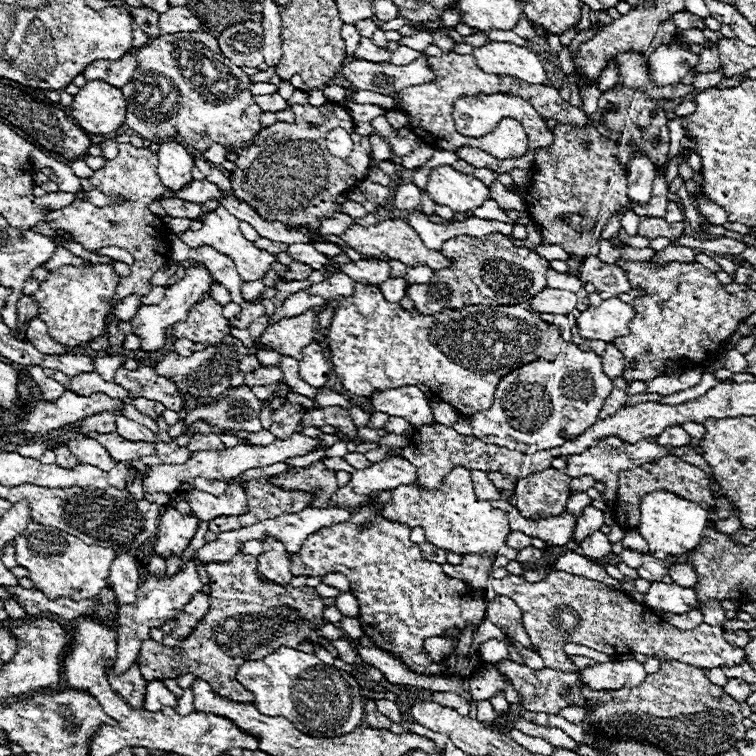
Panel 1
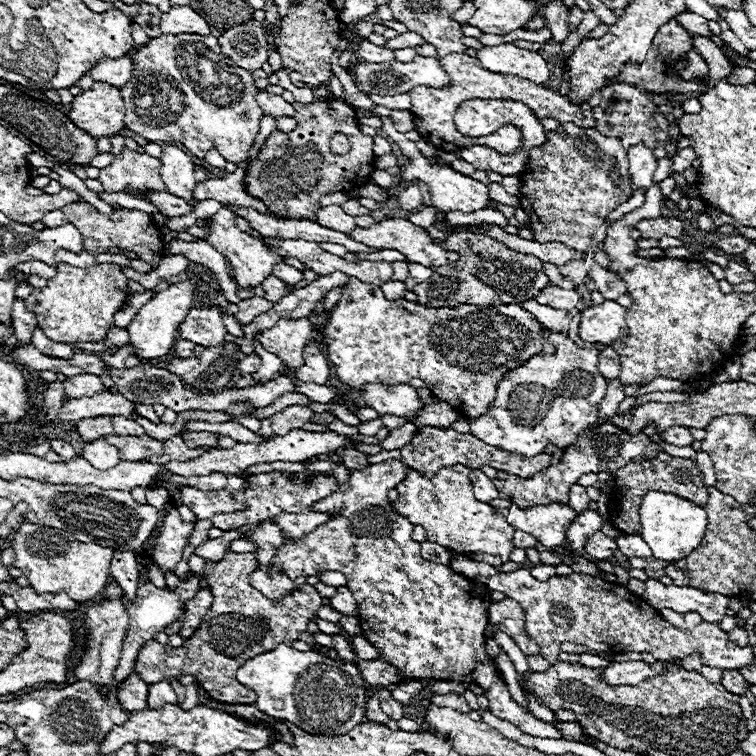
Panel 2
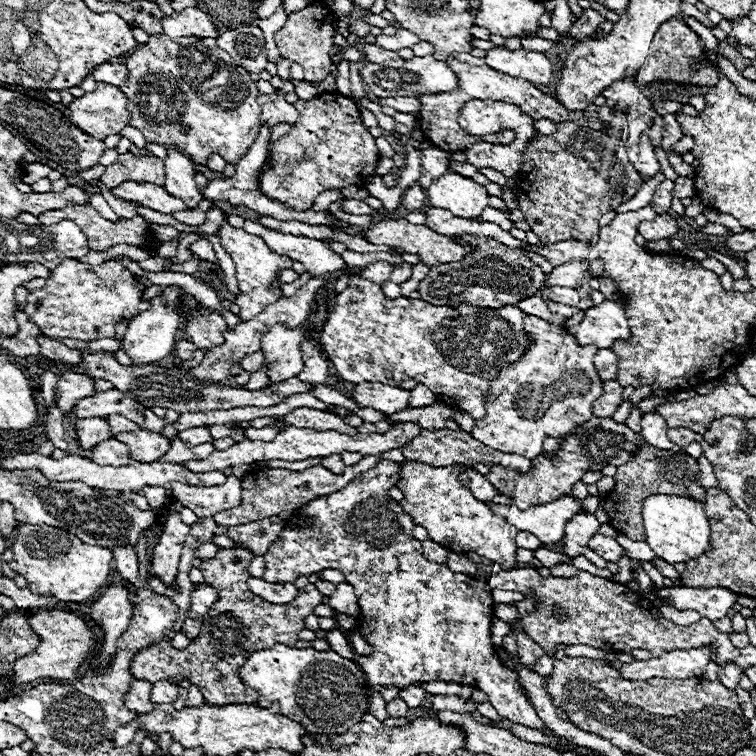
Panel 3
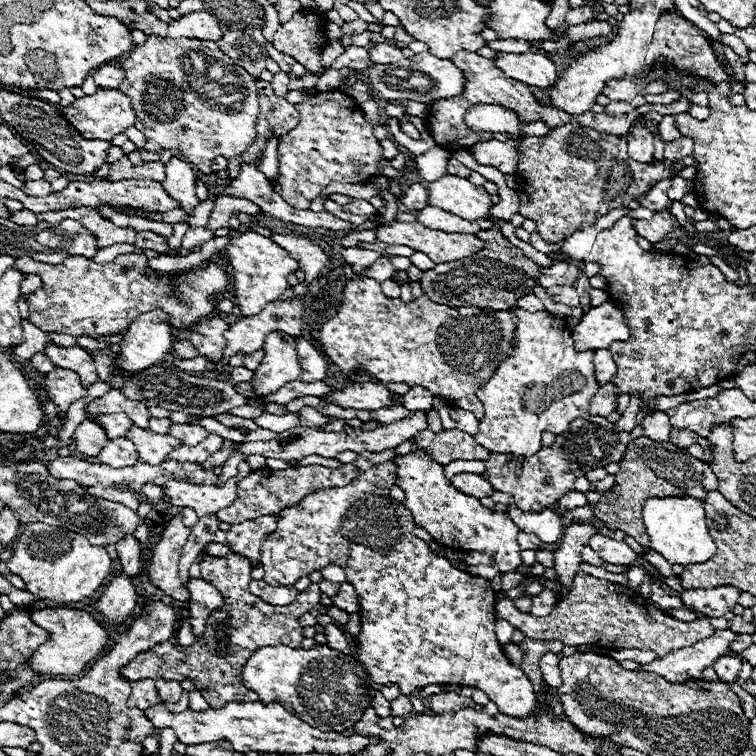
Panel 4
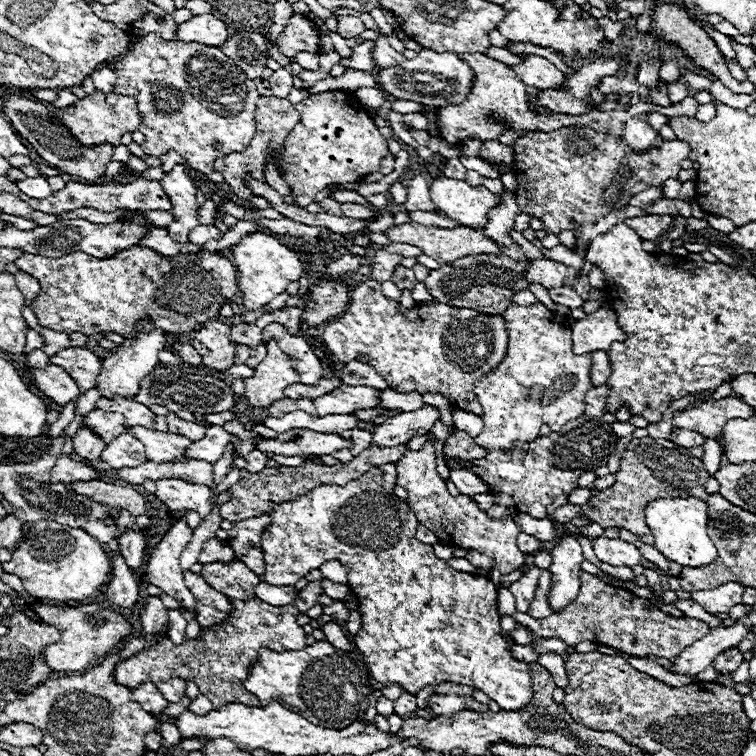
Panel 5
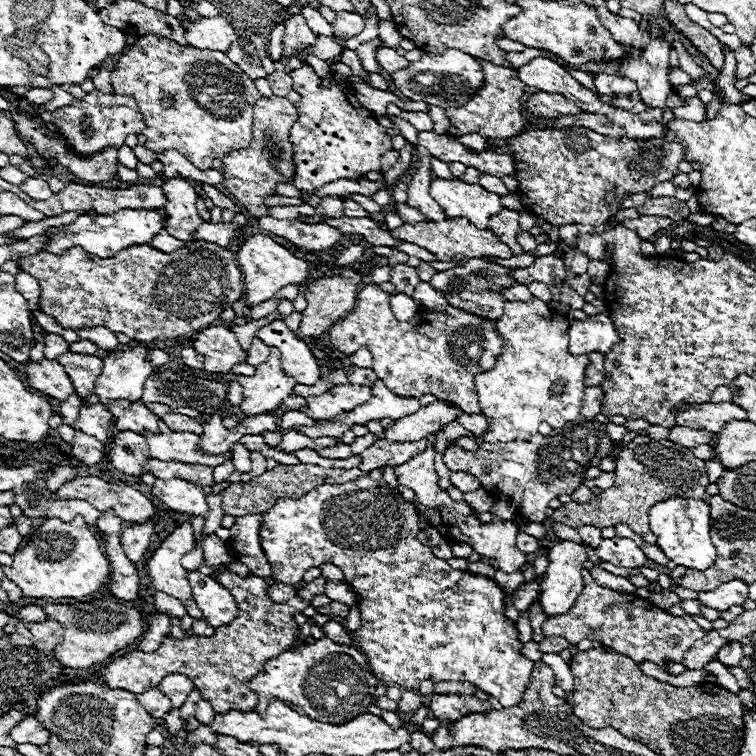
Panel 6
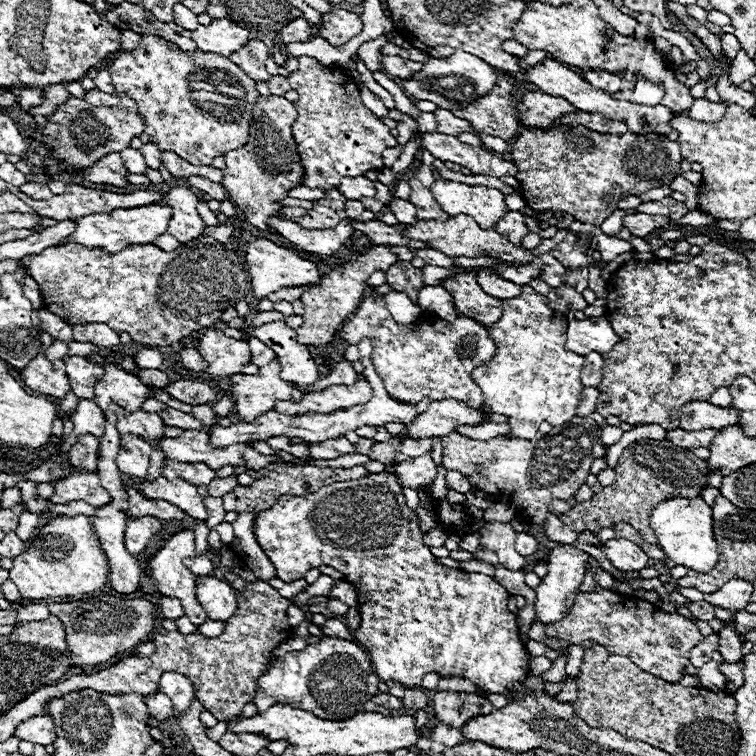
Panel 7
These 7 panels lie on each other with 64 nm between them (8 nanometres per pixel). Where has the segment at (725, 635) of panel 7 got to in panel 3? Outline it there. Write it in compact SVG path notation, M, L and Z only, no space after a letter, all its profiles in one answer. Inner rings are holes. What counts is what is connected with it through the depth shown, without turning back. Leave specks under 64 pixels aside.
M734 662L718 666L718 680L726 688L736 688L738 682L740 682L740 676L742 676L742 668L738 664L734 664Z

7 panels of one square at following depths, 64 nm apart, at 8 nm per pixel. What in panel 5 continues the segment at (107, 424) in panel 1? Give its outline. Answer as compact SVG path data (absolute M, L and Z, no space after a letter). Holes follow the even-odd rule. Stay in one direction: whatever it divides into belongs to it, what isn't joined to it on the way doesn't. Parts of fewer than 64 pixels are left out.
M80 428L74 434L74 452L86 460L98 460L104 452L104 442L88 428Z

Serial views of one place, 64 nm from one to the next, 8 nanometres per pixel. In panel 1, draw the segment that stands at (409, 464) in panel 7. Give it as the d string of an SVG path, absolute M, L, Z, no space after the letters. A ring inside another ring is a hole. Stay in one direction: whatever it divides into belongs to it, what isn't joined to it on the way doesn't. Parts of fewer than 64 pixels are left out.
M454 468L444 476L444 482L436 490L426 490L418 482L400 486L392 490L392 500L382 506L384 516L396 522L404 522L408 526L422 526L426 532L426 542L464 554L480 554L480 556L496 556L500 546L506 544L510 536L510 526L506 512L496 510L486 500L478 500L474 494L474 486L470 480L468 468Z

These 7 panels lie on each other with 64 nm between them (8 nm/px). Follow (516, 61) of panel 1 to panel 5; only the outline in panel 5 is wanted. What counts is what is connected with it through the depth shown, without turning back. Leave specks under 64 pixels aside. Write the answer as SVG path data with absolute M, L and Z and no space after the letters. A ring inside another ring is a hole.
M530 54L524 62L512 68L520 80L524 80L526 86L534 86L540 90L548 88L560 88L566 82L566 74L560 72L552 62L548 62L542 56Z

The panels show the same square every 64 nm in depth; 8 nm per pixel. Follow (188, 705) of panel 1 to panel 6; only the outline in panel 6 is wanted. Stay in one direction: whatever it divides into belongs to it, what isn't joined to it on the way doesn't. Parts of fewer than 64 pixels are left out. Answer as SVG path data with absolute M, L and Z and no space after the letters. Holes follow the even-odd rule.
M198 702L196 706L196 718L202 722L202 724L210 724L214 720L214 712L210 710L210 704L208 702Z

